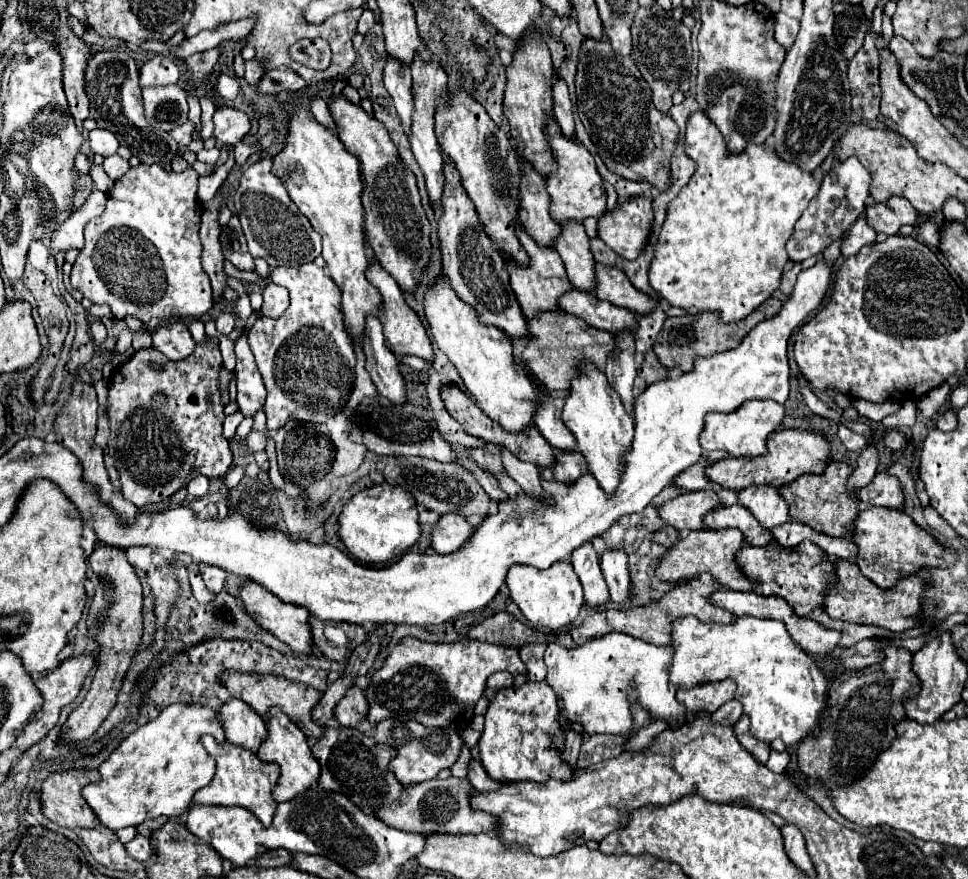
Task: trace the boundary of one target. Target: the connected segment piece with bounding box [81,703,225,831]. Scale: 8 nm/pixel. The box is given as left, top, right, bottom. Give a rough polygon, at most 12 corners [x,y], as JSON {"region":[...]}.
{"region":[[169,705],[81,795],[111,831],[179,817],[215,773],[215,709]]}

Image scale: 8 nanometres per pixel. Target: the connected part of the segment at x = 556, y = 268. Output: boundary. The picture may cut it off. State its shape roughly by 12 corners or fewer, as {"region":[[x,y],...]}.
{"region":[[519,219],[529,255],[507,259],[511,287],[525,317],[555,311],[573,289],[555,249],[535,245]]}

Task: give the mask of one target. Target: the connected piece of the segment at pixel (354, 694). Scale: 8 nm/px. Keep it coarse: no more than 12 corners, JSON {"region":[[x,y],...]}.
{"region":[[351,687],[333,715],[343,727],[355,727],[367,715],[367,699]]}

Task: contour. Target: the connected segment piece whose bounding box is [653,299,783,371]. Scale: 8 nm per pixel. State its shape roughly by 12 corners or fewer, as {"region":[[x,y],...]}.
{"region":[[767,299],[749,317],[667,317],[653,343],[659,363],[689,371],[695,357],[735,349],[783,303]]}

